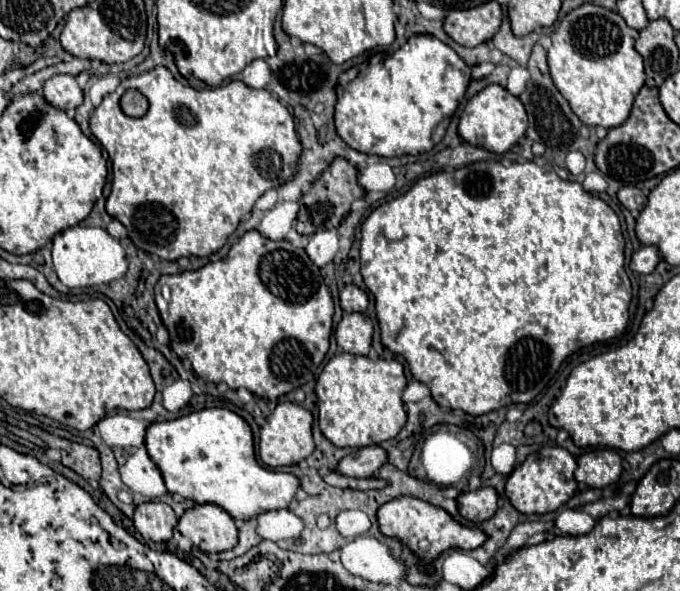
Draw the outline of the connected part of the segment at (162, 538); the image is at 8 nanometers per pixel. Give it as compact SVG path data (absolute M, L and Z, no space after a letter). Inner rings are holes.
M143 503L137 507L133 523L143 539L153 543L165 543L173 537L173 531L177 527L177 515L167 503Z

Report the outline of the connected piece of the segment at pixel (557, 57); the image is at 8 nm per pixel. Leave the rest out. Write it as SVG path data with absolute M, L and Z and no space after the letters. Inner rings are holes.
M585 3L583 7L577 7L569 11L563 21L557 25L557 29L551 35L551 47L547 51L547 61L551 69L551 77L559 93L569 101L575 115L585 125L603 125L605 129L619 127L627 121L627 115L631 113L631 105L635 101L635 95L645 85L645 69L643 69L643 57L635 51L635 41L639 37L639 31L627 27L625 19L605 7Z

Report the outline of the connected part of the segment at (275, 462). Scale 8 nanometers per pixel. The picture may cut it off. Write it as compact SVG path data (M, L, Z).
M283 401L279 403L273 413L267 417L263 429L261 429L261 439L259 439L259 455L261 461L271 467L289 467L297 465L301 459L307 459L315 445L313 445L313 435L311 435L311 425L313 425L313 415L309 409L305 409L299 403L293 401Z

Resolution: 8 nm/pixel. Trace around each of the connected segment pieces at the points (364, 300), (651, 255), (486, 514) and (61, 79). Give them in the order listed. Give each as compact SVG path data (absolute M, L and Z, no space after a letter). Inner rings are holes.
M347 285L341 293L339 293L339 303L341 309L345 313L353 313L353 311L365 311L369 305L369 297L363 289L359 289L357 285Z
M655 245L641 247L631 257L631 269L637 273L653 273L657 263L659 263L659 249Z
M481 487L475 491L467 491L457 497L459 513L473 523L481 523L495 515L497 499L499 499L499 495L493 487Z
M55 75L43 87L45 99L63 111L75 109L83 103L83 89L77 85L73 75Z

